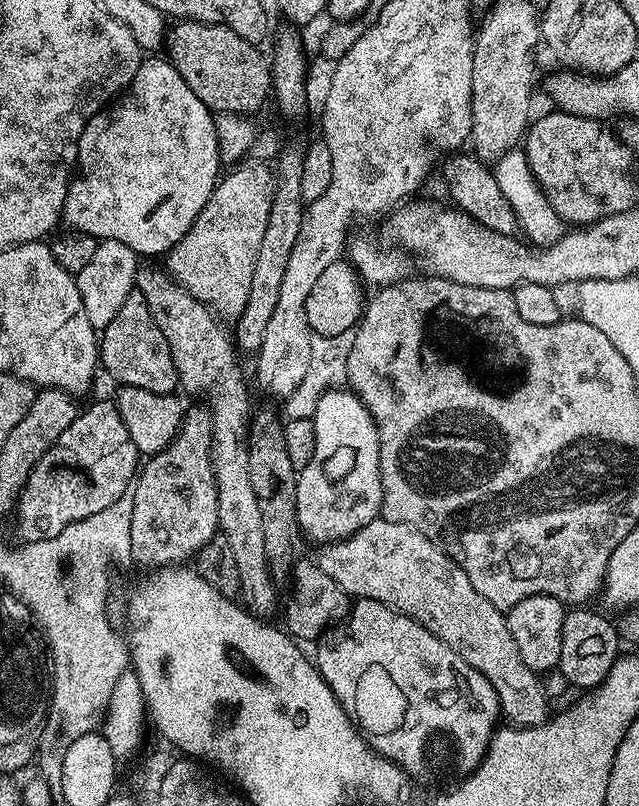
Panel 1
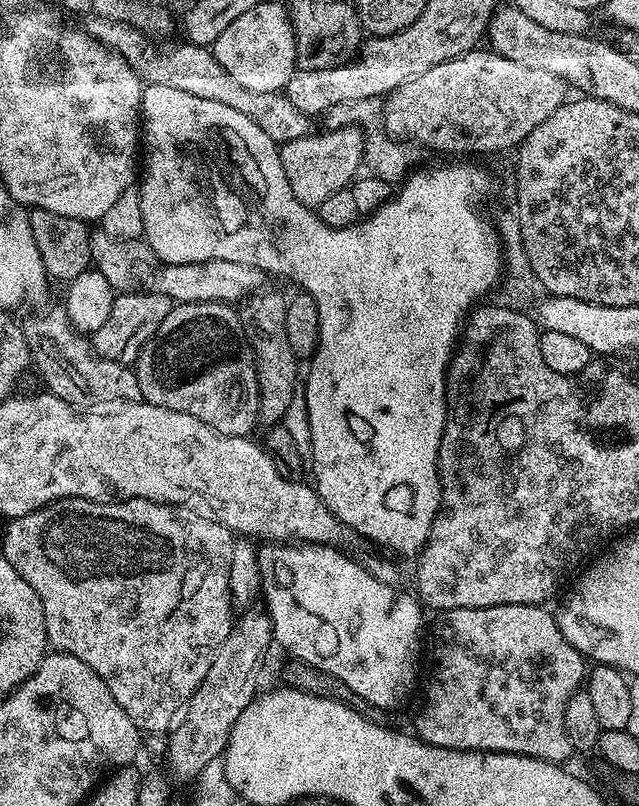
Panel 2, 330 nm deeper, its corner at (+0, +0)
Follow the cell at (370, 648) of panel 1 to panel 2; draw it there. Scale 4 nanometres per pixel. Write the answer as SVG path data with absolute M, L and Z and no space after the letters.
M268 542L264 546L256 557L262 600L268 603L266 611L272 619L275 643L281 644L291 659L314 666L350 686L357 701L365 700L376 708L398 707L407 698L420 664L420 635L426 632L421 601L411 591L403 592L403 587L378 582L359 559L351 560L339 552L339 547L303 542Z

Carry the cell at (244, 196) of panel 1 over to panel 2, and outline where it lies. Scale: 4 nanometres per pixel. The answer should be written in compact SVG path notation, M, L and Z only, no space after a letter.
M359 127L318 132L279 145L282 170L286 170L290 178L290 190L294 190L294 198L298 198L298 202L309 206L318 206L326 202L334 190L349 187L364 163L364 134Z

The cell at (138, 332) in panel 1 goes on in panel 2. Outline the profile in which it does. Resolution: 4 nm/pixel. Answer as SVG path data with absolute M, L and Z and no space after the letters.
M176 304L162 318L162 326L146 342L134 365L140 395L147 403L166 410L178 410L206 422L218 434L251 437L260 418L260 387L256 377L256 355L240 321L240 313L230 304Z

